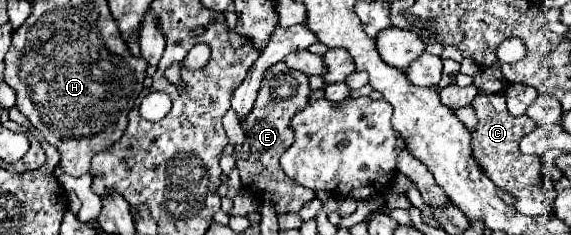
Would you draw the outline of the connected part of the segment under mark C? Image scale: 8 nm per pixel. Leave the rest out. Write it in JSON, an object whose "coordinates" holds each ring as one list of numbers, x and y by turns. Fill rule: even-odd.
{"coordinates":[[479,93,471,101,471,107,477,115,477,127,471,131,471,151,477,165,483,169,483,173,505,193,515,197,515,209,519,213,525,213,529,217,539,215,551,215,553,213,553,201,555,201,555,189,553,183,541,175,541,159,533,155,523,155,519,151,519,141,523,135,531,133,535,129,535,123,523,115,523,117,511,117,507,111,505,93]]}

